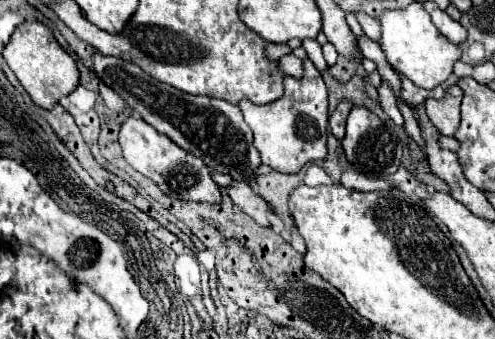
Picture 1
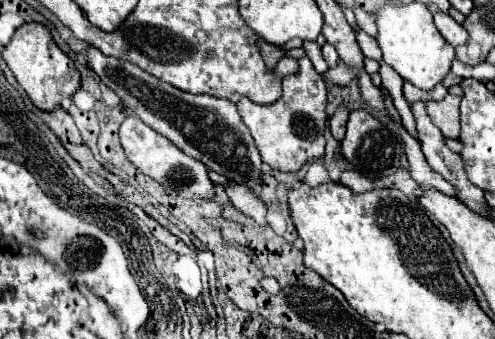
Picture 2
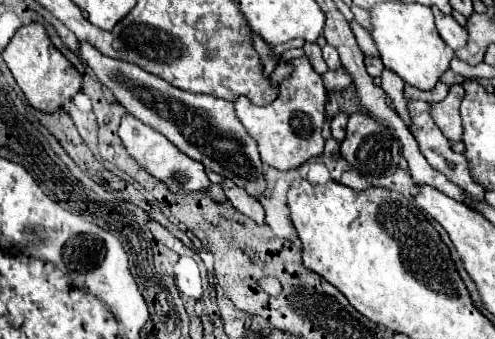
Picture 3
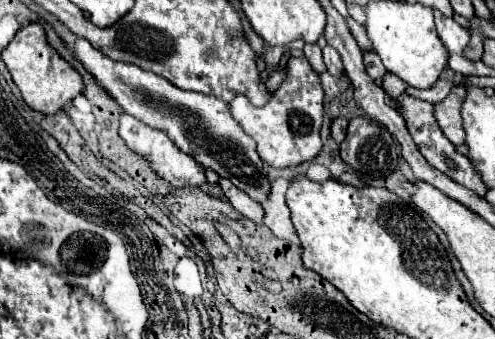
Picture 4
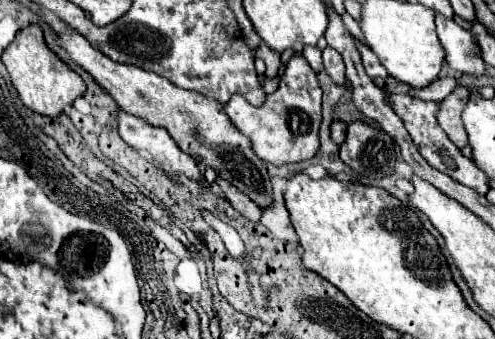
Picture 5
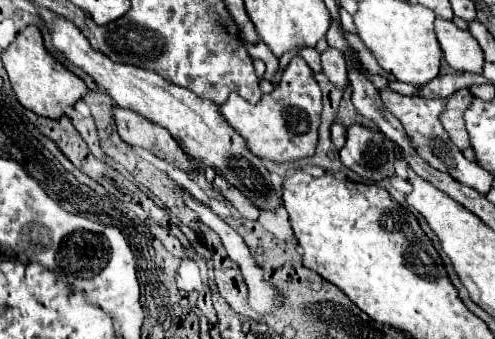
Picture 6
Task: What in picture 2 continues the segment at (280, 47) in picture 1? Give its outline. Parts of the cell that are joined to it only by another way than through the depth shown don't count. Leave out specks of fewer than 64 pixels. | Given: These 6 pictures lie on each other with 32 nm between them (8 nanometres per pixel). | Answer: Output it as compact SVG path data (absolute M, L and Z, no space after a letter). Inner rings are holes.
M262 40L262 44L260 44L260 50L262 50L262 56L264 56L268 68L274 68L274 66L278 64L278 60L286 54L284 48L274 46L274 44L268 44L268 42L264 42L264 40Z

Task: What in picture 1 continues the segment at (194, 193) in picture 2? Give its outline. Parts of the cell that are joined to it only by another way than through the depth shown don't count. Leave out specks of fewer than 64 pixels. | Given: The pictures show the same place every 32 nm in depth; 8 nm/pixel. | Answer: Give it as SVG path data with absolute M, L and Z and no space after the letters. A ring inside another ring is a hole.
M130 116L122 124L120 140L118 142L120 142L120 148L122 148L124 160L134 170L138 170L146 178L154 180L158 184L158 188L166 196L180 198L180 200L190 200L190 202L222 204L220 188L212 180L212 168L208 168L204 164L204 160L192 156L190 152L186 152L184 148L180 148L178 144L174 144L172 140L168 140L168 136L164 136L162 132L158 132L156 128L152 128L150 124L146 124L140 116Z

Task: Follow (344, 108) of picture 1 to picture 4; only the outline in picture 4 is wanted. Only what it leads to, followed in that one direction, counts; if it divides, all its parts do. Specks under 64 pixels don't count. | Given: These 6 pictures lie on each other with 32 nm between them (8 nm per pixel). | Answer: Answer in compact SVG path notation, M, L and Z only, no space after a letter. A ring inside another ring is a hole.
M336 118L336 120L332 120L332 138L334 138L338 144L344 140L346 126L348 126L348 120L346 120L346 118Z

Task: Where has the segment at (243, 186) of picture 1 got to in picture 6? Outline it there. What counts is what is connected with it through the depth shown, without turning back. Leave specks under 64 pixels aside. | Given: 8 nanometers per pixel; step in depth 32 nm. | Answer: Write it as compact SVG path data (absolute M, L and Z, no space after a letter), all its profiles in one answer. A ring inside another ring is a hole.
M216 175L213 184L220 189L222 196L248 220L258 220L258 214L260 210L240 192L236 187L231 186L227 180L224 180L221 176Z

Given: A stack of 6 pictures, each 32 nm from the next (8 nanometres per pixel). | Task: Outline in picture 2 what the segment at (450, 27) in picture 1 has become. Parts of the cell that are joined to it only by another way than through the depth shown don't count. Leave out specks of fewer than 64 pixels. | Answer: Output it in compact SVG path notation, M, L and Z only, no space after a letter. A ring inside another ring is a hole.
M428 4L428 10L434 16L434 24L438 28L438 32L452 44L452 46L460 46L468 40L468 32L454 20L450 18L446 12L442 12L440 8L436 8L436 4Z

